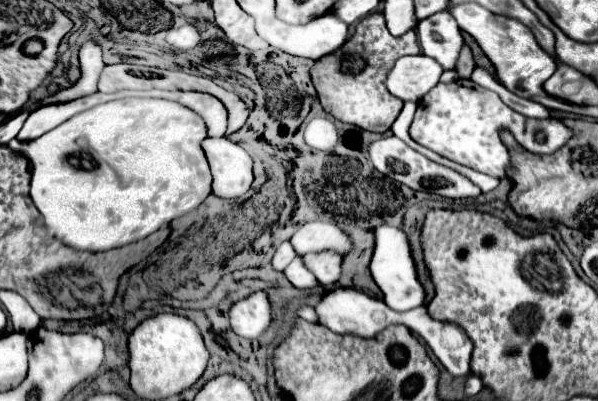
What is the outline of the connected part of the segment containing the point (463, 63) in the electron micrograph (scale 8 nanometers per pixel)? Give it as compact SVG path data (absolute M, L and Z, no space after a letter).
M464 46L464 50L460 52L460 62L458 62L458 76L460 78L470 78L472 70L476 68L474 60L472 60L472 52L468 46Z

